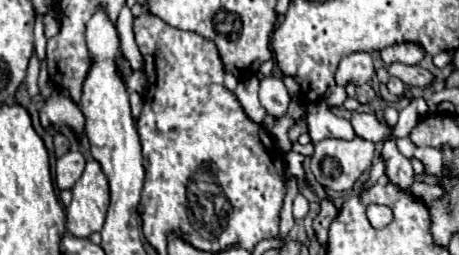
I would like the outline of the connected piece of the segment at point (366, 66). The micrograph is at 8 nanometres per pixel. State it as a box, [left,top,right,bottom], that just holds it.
[336,52,374,86]

